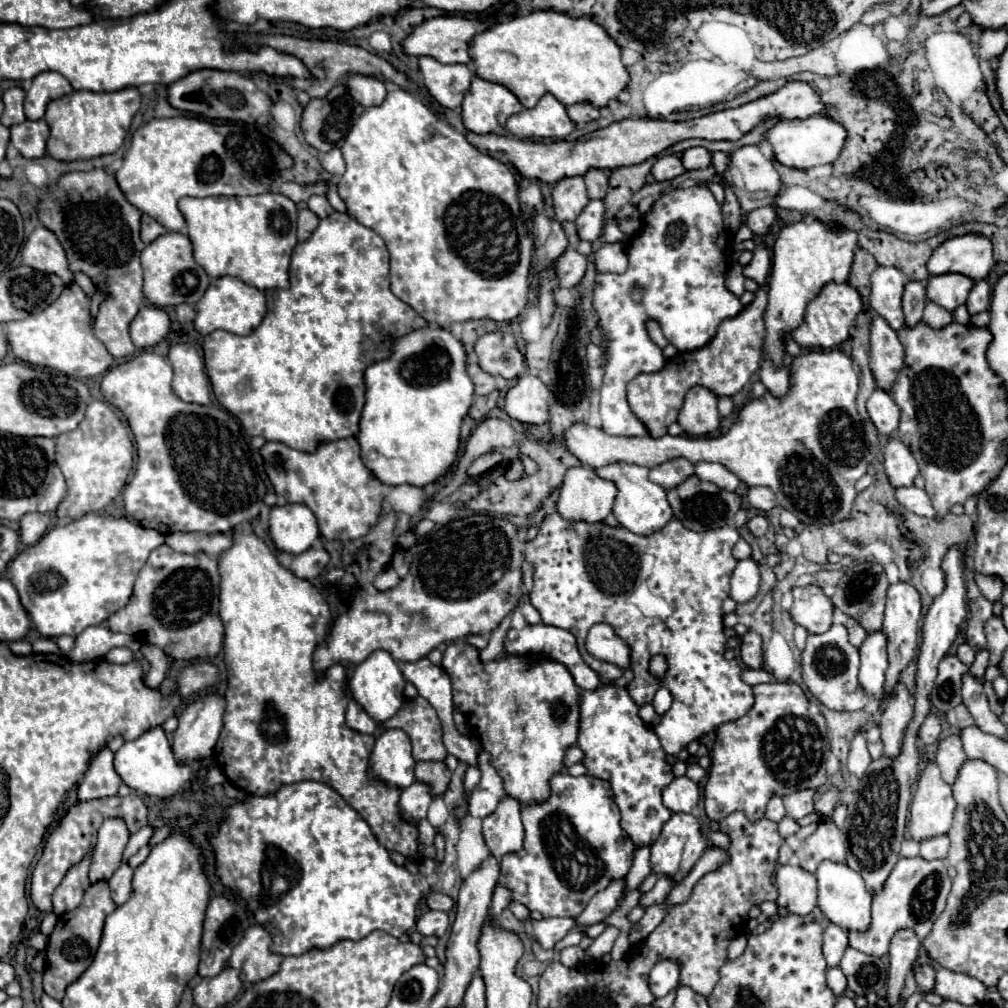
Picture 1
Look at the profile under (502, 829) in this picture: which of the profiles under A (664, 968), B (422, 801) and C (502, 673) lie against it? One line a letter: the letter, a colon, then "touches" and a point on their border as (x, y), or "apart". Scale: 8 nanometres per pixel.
A: apart
B: apart
C: touches (516, 798)

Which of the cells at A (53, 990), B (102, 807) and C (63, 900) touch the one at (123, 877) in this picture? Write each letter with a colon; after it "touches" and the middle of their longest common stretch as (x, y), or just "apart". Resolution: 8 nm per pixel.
A: touches (110, 893)
B: apart
C: apart

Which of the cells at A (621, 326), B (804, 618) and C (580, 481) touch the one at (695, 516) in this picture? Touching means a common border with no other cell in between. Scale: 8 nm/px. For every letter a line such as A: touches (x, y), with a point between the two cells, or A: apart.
A: apart
B: apart
C: apart

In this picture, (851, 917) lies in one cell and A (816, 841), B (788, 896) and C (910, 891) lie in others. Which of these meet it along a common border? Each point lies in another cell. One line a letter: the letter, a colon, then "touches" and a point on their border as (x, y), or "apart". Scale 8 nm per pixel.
A: touches (829, 861)
B: touches (816, 889)
C: touches (870, 918)

